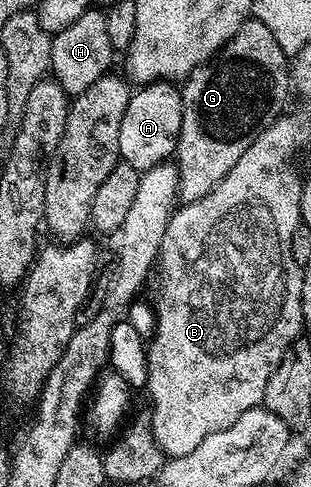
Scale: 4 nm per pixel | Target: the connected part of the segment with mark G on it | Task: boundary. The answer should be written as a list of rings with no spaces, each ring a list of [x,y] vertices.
[[[254,16],[247,19],[237,28],[223,49],[209,62],[188,74],[181,86],[183,111],[181,112],[181,132],[179,147],[175,149],[174,161],[179,168],[179,202],[201,200],[225,176],[229,176],[229,168],[241,160],[241,156],[257,140],[257,136],[266,126],[272,126],[276,118],[284,113],[283,105],[287,102],[287,86],[289,90],[289,55],[277,44],[273,32],[265,28]]]

